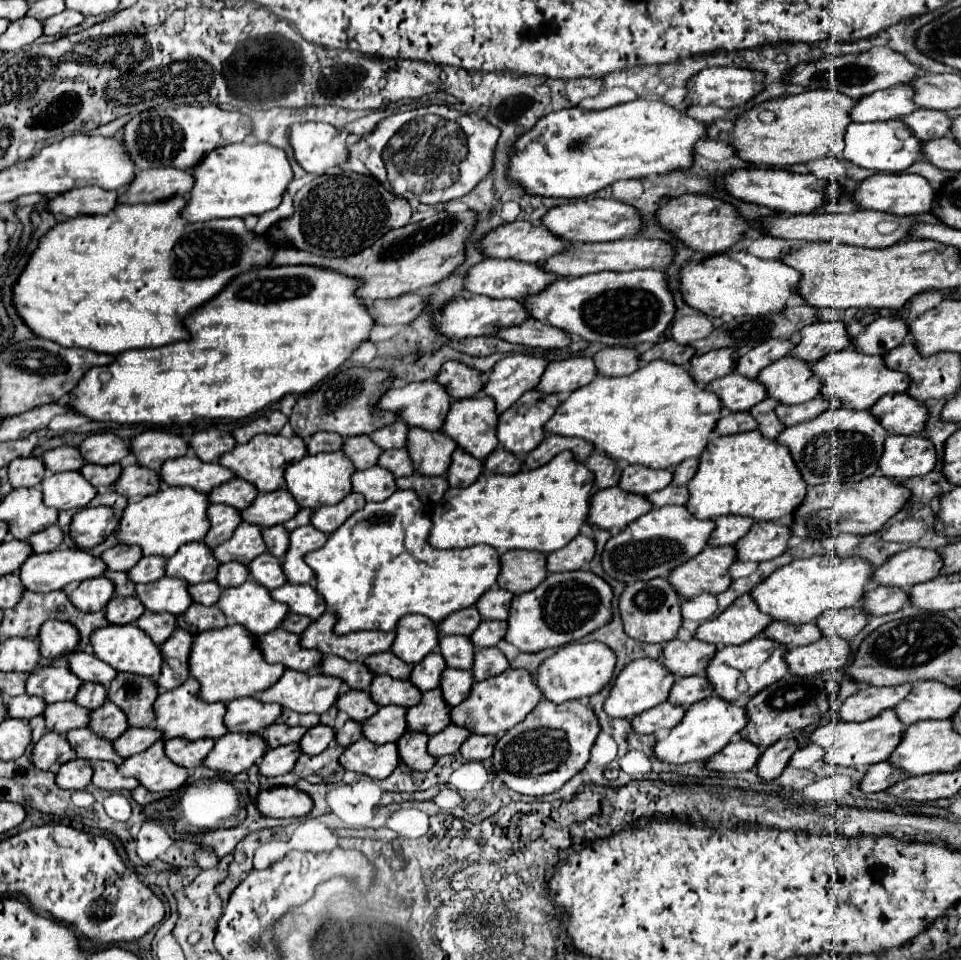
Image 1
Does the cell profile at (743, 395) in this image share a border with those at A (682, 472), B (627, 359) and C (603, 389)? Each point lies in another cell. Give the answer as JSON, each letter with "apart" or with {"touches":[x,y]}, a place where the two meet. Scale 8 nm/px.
{"A":"apart","B":"apart","C":{"touches":[717,395]}}

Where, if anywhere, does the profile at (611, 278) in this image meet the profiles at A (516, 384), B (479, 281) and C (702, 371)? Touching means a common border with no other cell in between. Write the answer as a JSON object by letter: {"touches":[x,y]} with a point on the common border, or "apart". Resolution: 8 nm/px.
{"A":"apart","B":{"touches":[541,290]},"C":"apart"}

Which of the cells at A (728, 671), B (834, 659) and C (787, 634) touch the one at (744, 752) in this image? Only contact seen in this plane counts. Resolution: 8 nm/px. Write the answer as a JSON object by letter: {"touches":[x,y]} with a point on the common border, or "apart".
{"A":"apart","B":"apart","C":"apart"}

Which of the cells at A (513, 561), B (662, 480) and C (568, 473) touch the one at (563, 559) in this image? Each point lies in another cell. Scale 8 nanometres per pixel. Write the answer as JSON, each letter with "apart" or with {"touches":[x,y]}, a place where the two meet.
{"A":{"touches":[546,564]},"B":"apart","C":{"touches":[563,546]}}

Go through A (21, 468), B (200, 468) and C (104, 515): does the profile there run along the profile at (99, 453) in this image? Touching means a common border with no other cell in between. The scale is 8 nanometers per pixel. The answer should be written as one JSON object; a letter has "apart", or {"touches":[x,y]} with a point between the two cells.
{"A":"apart","B":"apart","C":"apart"}

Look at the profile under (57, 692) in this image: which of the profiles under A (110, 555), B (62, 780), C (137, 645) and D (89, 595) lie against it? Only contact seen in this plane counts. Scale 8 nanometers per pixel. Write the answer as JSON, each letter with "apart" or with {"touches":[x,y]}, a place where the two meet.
{"A":"apart","B":"apart","C":"apart","D":"apart"}

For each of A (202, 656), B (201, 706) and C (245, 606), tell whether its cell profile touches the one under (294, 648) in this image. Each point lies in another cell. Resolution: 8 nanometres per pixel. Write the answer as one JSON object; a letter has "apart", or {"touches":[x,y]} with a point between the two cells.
{"A":{"touches":[266,659]},"B":"apart","C":{"touches":[270,631]}}

